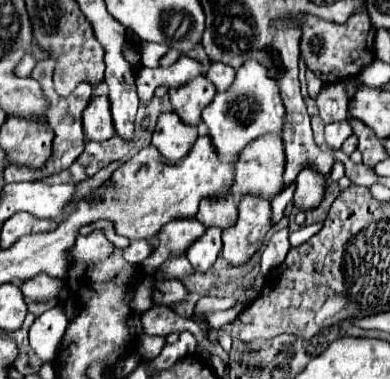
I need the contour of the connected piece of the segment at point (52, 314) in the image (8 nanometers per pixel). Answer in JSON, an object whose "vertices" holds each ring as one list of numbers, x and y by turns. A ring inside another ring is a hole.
{"vertices":[[54,307,44,311,30,327,30,347,42,361,54,361,60,337,68,327,68,317,64,307]]}

